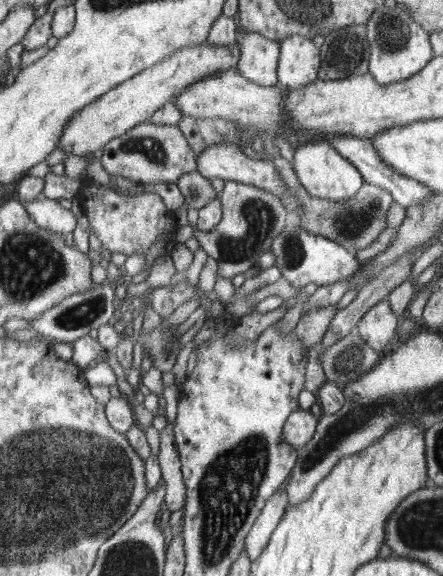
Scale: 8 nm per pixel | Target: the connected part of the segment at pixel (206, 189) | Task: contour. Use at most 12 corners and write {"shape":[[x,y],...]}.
{"shape":[[198,170],[182,173],[176,185],[187,208],[202,209],[218,197]]}

